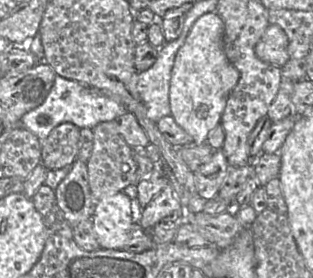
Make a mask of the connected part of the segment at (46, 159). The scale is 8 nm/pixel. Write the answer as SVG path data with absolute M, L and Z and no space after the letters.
M69 122L55 127L42 143L41 164L53 170L75 163L79 152L80 130Z

